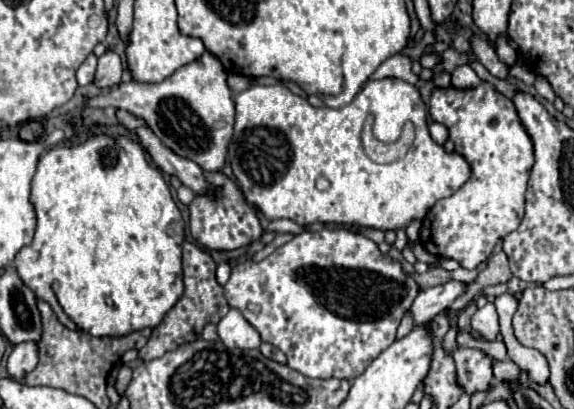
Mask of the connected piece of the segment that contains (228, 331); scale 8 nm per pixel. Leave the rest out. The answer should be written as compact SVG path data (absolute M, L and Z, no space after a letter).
M230 309L218 323L218 335L228 349L258 349L262 343L258 331L236 309Z

